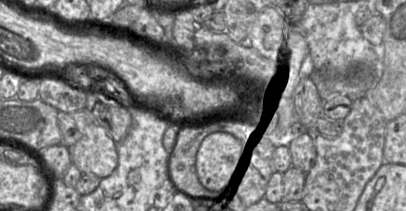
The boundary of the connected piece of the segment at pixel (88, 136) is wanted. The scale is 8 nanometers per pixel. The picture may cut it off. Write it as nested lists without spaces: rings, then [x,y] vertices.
[[[86,110],[59,112],[58,124],[61,129],[61,144],[69,147],[72,163],[83,173],[99,178],[108,177],[118,165],[117,143],[107,131],[92,121]]]

